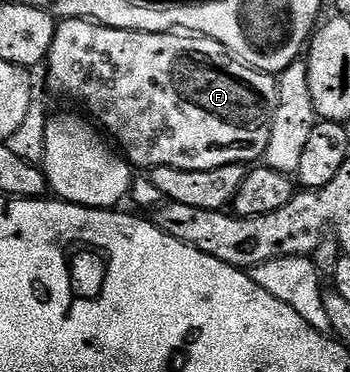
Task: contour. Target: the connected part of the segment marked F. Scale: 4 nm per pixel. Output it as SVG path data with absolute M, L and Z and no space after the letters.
M66 17L57 21L55 39L51 43L51 51L47 58L48 65L50 91L58 93L61 97L66 97L69 101L78 101L79 104L85 105L86 111L84 110L84 112L112 138L116 148L120 150L134 170L152 171L159 167L175 167L183 171L211 171L215 167L260 162L267 151L267 139L271 139L271 123L275 119L275 111L277 110L277 77L268 73L261 73L259 70L251 68L250 65L244 65L236 57L231 56L218 41L212 41L210 37L182 35L178 32L123 31L115 27L98 25L95 21Z

